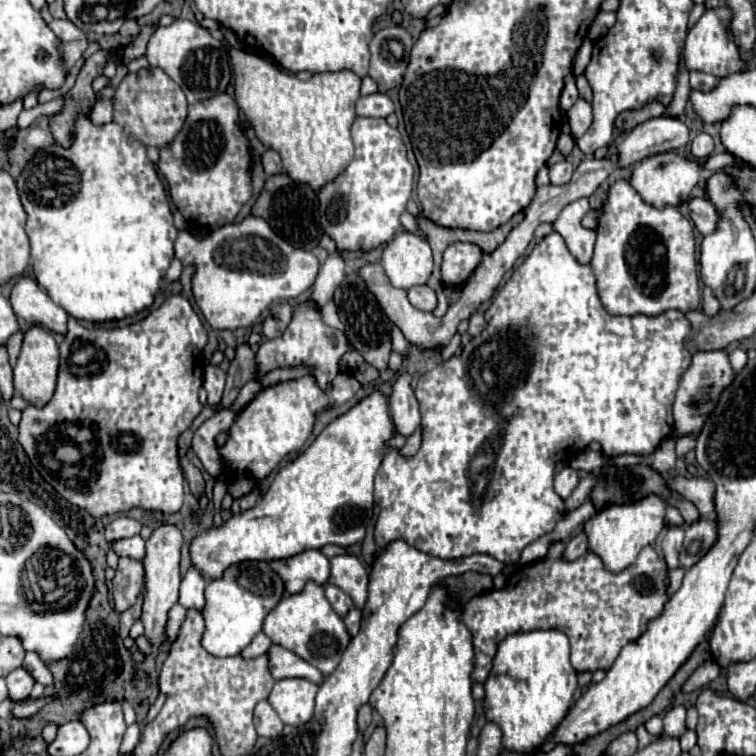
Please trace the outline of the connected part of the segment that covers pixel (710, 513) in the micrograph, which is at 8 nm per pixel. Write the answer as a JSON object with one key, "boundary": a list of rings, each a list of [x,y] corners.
{"boundary":[[[672,477],[672,479],[666,481],[666,485],[670,485],[670,489],[674,489],[684,499],[692,501],[698,507],[702,517],[714,517],[714,503],[712,503],[714,483],[710,479],[702,479],[702,477]]]}

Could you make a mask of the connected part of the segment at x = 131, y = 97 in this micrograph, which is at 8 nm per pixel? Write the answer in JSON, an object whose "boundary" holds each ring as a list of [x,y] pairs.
{"boundary":[[[154,67],[128,73],[114,93],[114,121],[128,135],[154,147],[164,147],[174,139],[186,119],[186,107],[188,103],[182,89],[166,73],[162,73],[162,69]]]}

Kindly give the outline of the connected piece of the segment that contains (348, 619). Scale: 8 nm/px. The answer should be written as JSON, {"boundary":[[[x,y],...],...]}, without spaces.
{"boundary":[[[352,607],[352,609],[346,613],[344,623],[346,623],[346,627],[348,627],[350,635],[356,635],[356,633],[358,633],[358,627],[360,627],[360,617],[362,617],[362,613],[360,613],[360,609],[358,609],[358,607]]]}

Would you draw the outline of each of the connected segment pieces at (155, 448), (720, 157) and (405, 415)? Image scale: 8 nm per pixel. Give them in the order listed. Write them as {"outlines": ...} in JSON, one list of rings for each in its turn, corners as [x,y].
{"outlines":[[[[182,295],[168,297],[142,321],[128,327],[96,327],[90,331],[70,317],[68,333],[60,343],[56,391],[44,407],[28,405],[18,425],[18,441],[44,481],[66,501],[86,509],[94,517],[132,507],[176,513],[184,501],[184,477],[176,443],[204,409],[198,391],[202,385],[202,349],[206,339],[200,317]]],[[[672,151],[668,153],[658,153],[658,155],[650,155],[644,161],[640,161],[640,165],[634,169],[630,183],[632,187],[644,197],[644,201],[648,201],[654,207],[664,207],[664,205],[678,205],[682,201],[686,201],[692,193],[692,189],[698,185],[700,173],[707,164],[707,169],[713,169],[713,172],[723,170],[727,167],[732,167],[734,164],[742,165],[744,162],[728,153],[720,153],[707,158],[705,161],[698,161],[698,159],[688,159],[688,157],[680,157]]],[[[400,373],[392,385],[392,395],[390,395],[392,421],[396,425],[396,431],[404,437],[410,437],[420,425],[420,407],[410,383],[412,375]]]]}

